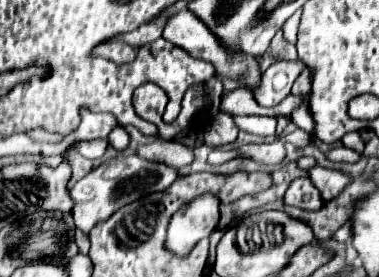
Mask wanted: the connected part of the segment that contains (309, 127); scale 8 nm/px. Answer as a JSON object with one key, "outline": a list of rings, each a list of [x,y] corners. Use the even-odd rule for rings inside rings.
{"outline":[[[300,104],[298,108],[294,108],[294,112],[292,112],[292,122],[294,122],[298,128],[302,128],[304,132],[308,132],[310,136],[314,136],[314,120],[312,120],[312,116],[310,116],[308,106]]]}

